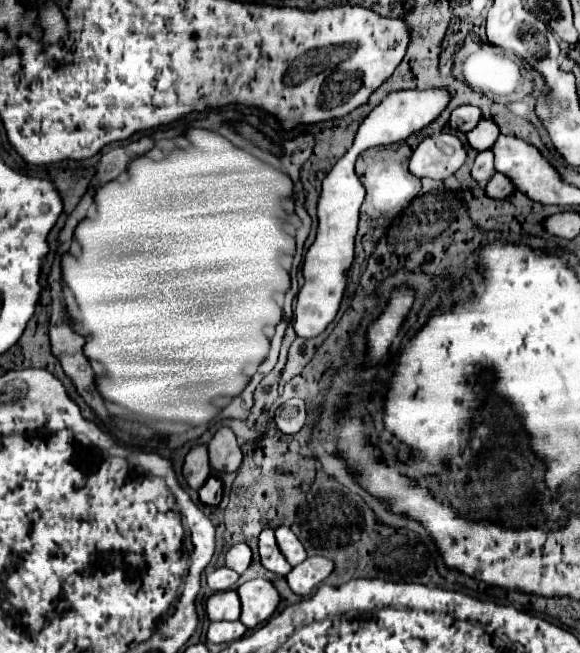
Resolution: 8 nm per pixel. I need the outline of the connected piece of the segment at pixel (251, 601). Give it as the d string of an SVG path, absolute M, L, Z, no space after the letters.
M263 578L241 584L237 594L243 604L241 622L251 630L265 624L281 602L277 588L269 580L263 580Z

